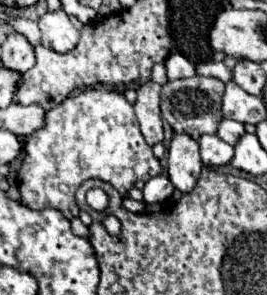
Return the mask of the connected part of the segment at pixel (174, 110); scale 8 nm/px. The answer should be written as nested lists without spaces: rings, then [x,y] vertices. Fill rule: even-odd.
[[[192,76],[192,78],[172,80],[162,86],[160,110],[174,132],[188,132],[192,138],[198,140],[202,134],[216,134],[218,124],[224,118],[222,96],[224,96],[224,82],[220,82],[218,78]]]

